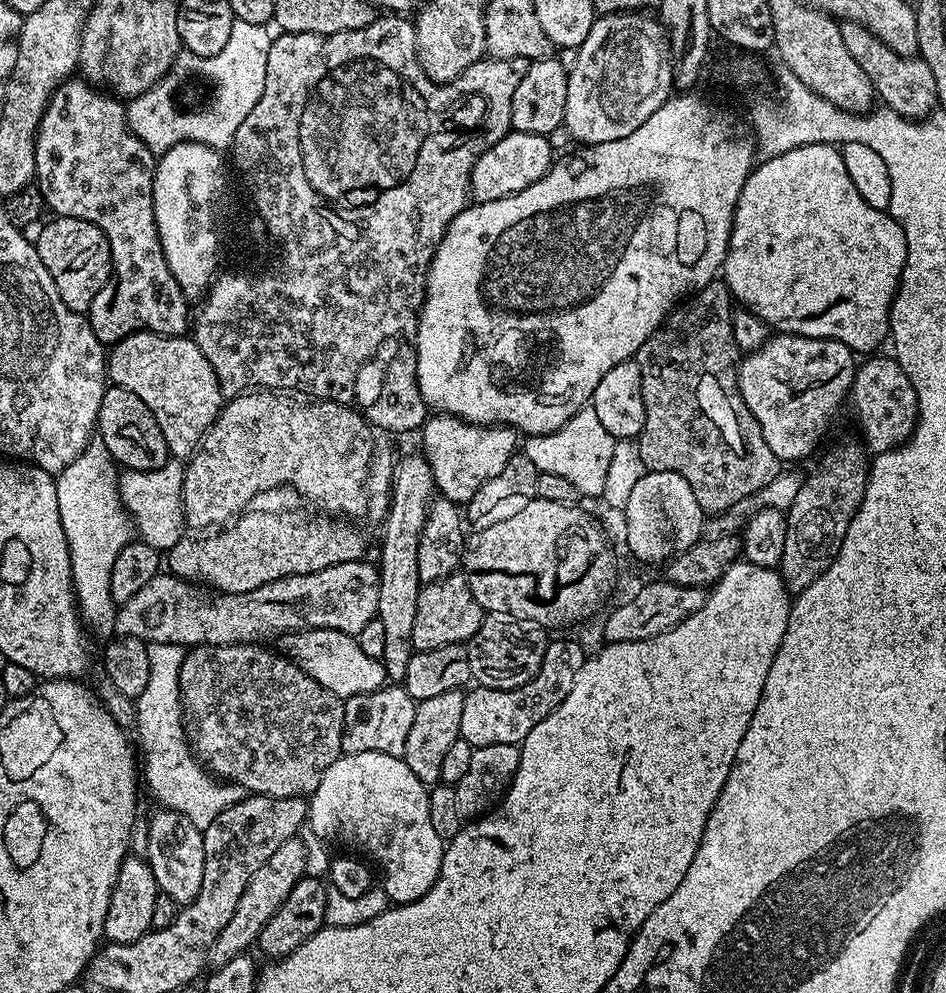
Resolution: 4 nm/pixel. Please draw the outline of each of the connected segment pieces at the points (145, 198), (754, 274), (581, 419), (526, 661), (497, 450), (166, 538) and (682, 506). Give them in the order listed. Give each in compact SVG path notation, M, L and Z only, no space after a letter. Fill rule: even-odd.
M83 79L71 80L56 89L40 118L35 144L36 186L39 186L37 189L43 203L52 207L56 216L78 218L101 228L112 248L115 271L128 272L128 280L109 279L102 290L94 294L86 313L86 323L105 346L111 346L133 332L184 336L190 328L189 301L180 283L170 274L156 229L152 205L153 149L131 134L125 124L125 107L115 97L94 89Z
M807 144L757 163L748 173L748 180L736 203L736 211L732 214L732 233L728 238L728 252L724 256L722 279L728 286L731 299L764 321L769 329L780 334L834 339L859 354L872 354L879 349L876 347L883 340L885 343L889 335L892 297L900 287L900 275L905 262L906 238L902 226L885 209L870 206L862 198L862 194L858 194L858 186L854 186L854 182L850 182L850 174L846 174L846 162L841 149L831 144Z
M591 406L578 410L560 428L555 428L545 436L528 436L522 444L522 455L534 462L536 471L546 474L558 474L575 486L577 493L583 496L599 497L606 486L606 470L610 470L610 458L614 455L617 437L602 426L598 414Z
M507 614L485 615L480 629L467 641L468 661L470 662L470 674L472 680L482 688L517 688L526 682L530 682L538 674L538 670L544 661L544 652L548 649L550 636L547 631L536 626L529 626L525 621L516 619Z
M436 414L425 419L419 429L420 444L424 460L432 471L432 483L435 491L441 497L453 502L457 506L467 505L478 490L494 474L502 471L502 466L510 462L518 448L517 433L507 426L481 426L470 424L457 416Z
M172 458L153 472L128 470L119 477L120 497L134 521L135 531L151 548L171 550L180 540L184 527L184 470L185 465Z
M645 471L644 476L638 478L638 482L634 485L623 511L628 515L624 520L628 548L640 560L671 561L701 538L706 521L706 514L698 506L698 498L694 498L694 490L690 490L690 482L686 482L686 478L682 478L682 474L677 472Z

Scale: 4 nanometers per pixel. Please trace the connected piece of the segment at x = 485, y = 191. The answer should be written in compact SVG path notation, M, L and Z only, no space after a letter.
M515 130L508 131L498 142L494 142L472 163L468 174L468 191L478 204L494 202L515 192L521 192L545 175L554 163L549 137L535 136Z

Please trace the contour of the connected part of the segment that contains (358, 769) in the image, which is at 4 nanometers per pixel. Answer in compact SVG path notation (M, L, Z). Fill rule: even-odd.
M377 752L341 754L330 768L322 774L322 780L318 782L315 792L310 796L307 823L310 825L310 828L312 824L312 832L320 840L337 840L340 844L353 844L356 848L365 848L380 863L380 868L384 871L382 887L384 893L388 895L389 901L396 906L409 904L415 900L421 900L436 885L436 880L440 877L440 867L442 866L442 858L444 857L446 847L445 840L438 838L438 833L434 831L434 825L430 822L430 802L428 801L428 794L429 789L418 778L418 774L414 774L414 770L410 770L407 762L399 756L378 754Z

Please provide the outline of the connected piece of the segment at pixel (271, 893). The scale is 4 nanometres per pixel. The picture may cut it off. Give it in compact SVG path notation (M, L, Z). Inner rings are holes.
M293 838L282 842L282 846L278 846L278 850L274 850L274 854L270 854L270 858L266 858L266 862L262 866L258 866L258 870L254 870L254 874L250 878L250 882L246 886L246 890L242 890L242 898L238 898L238 906L231 916L230 922L226 922L226 926L222 926L222 930L216 935L216 941L210 949L210 960L213 965L219 966L234 956L247 953L248 947L255 945L260 938L262 926L266 926L266 922L270 922L270 918L274 918L274 914L282 906L282 902L286 902L286 898L296 888L299 880L305 879L308 868L308 848L300 841L300 838Z

